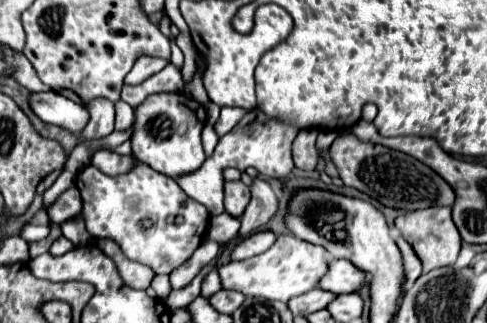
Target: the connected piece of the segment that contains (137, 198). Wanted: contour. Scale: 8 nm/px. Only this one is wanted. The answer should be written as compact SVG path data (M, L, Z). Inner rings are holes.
M139 163L133 171L117 177L103 175L97 167L87 165L79 171L75 185L83 197L81 213L87 231L93 237L113 239L127 259L149 265L155 273L169 275L191 259L207 231L209 211L195 199L189 199L171 177L159 175L145 163Z

